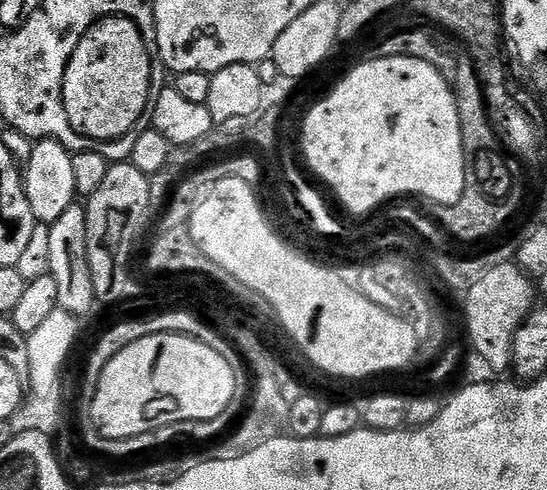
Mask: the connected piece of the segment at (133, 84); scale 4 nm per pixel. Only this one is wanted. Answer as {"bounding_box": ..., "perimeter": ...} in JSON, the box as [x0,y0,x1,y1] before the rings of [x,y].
{"bounding_box":[63,16,152,140],"perimeter":[[[112,16],[100,19],[83,35],[72,54],[63,77],[63,103],[70,125],[81,136],[94,140],[121,139],[131,134],[142,115],[147,114],[152,99],[152,59],[136,23],[128,18]]]}

